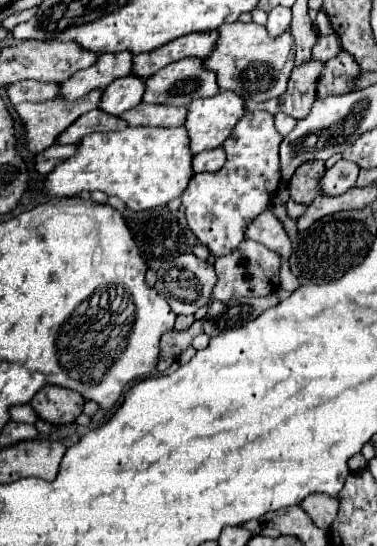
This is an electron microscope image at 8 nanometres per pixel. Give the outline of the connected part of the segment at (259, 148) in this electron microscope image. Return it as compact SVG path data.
M248 112L222 144L228 156L226 164L218 172L194 174L184 190L182 206L186 206L188 228L214 256L234 252L246 240L250 222L270 208L282 178L278 158L280 142L282 136L274 128L274 116L270 112Z

